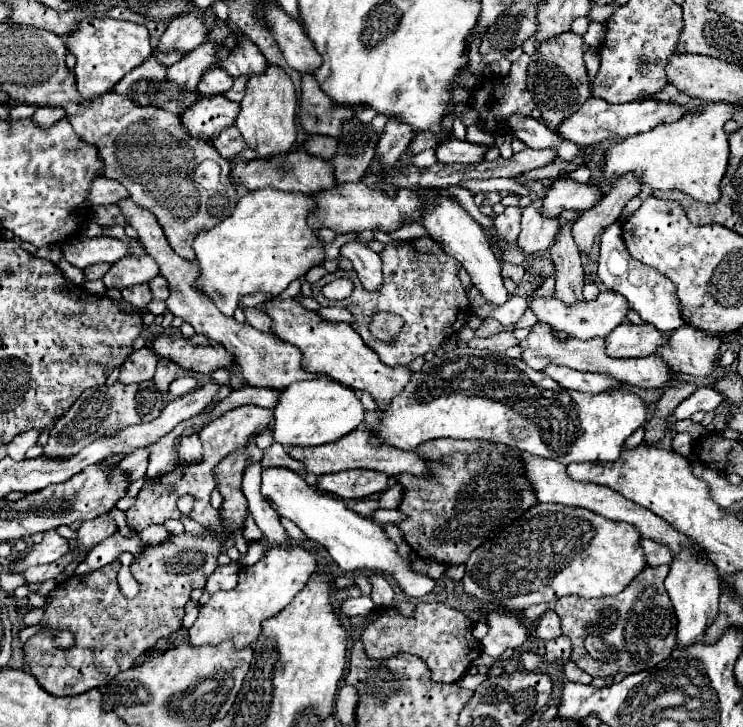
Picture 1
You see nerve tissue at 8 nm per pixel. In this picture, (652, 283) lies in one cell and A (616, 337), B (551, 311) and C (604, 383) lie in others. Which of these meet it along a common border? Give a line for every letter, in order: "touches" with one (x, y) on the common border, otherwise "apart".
A: touches (653, 325)
B: touches (621, 295)
C: apart

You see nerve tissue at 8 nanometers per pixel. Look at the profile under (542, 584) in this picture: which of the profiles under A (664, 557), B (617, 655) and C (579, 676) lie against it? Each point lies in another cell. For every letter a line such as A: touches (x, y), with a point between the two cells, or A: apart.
A: touches (643, 550)
B: touches (604, 595)
C: apart

